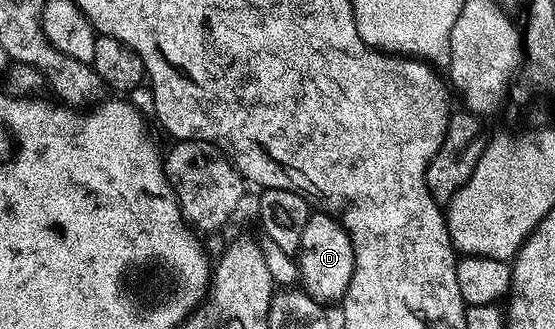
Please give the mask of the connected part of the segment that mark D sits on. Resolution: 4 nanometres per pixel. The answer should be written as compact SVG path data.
M321 210L310 215L308 226L304 226L304 234L300 238L296 261L301 283L306 283L304 291L307 296L319 302L341 301L354 273L354 247L350 241L350 235L335 217Z

